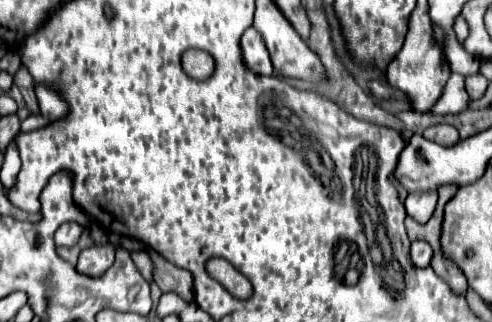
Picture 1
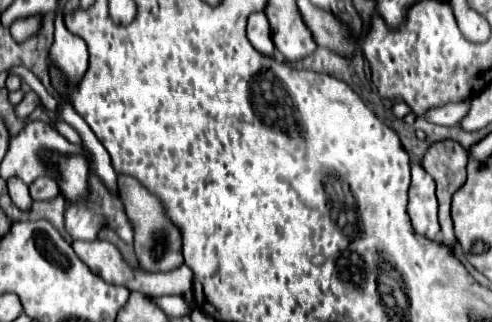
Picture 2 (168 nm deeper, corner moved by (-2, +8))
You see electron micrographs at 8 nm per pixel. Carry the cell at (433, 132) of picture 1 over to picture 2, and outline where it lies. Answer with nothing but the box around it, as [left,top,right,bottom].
[423,140,467,252]

